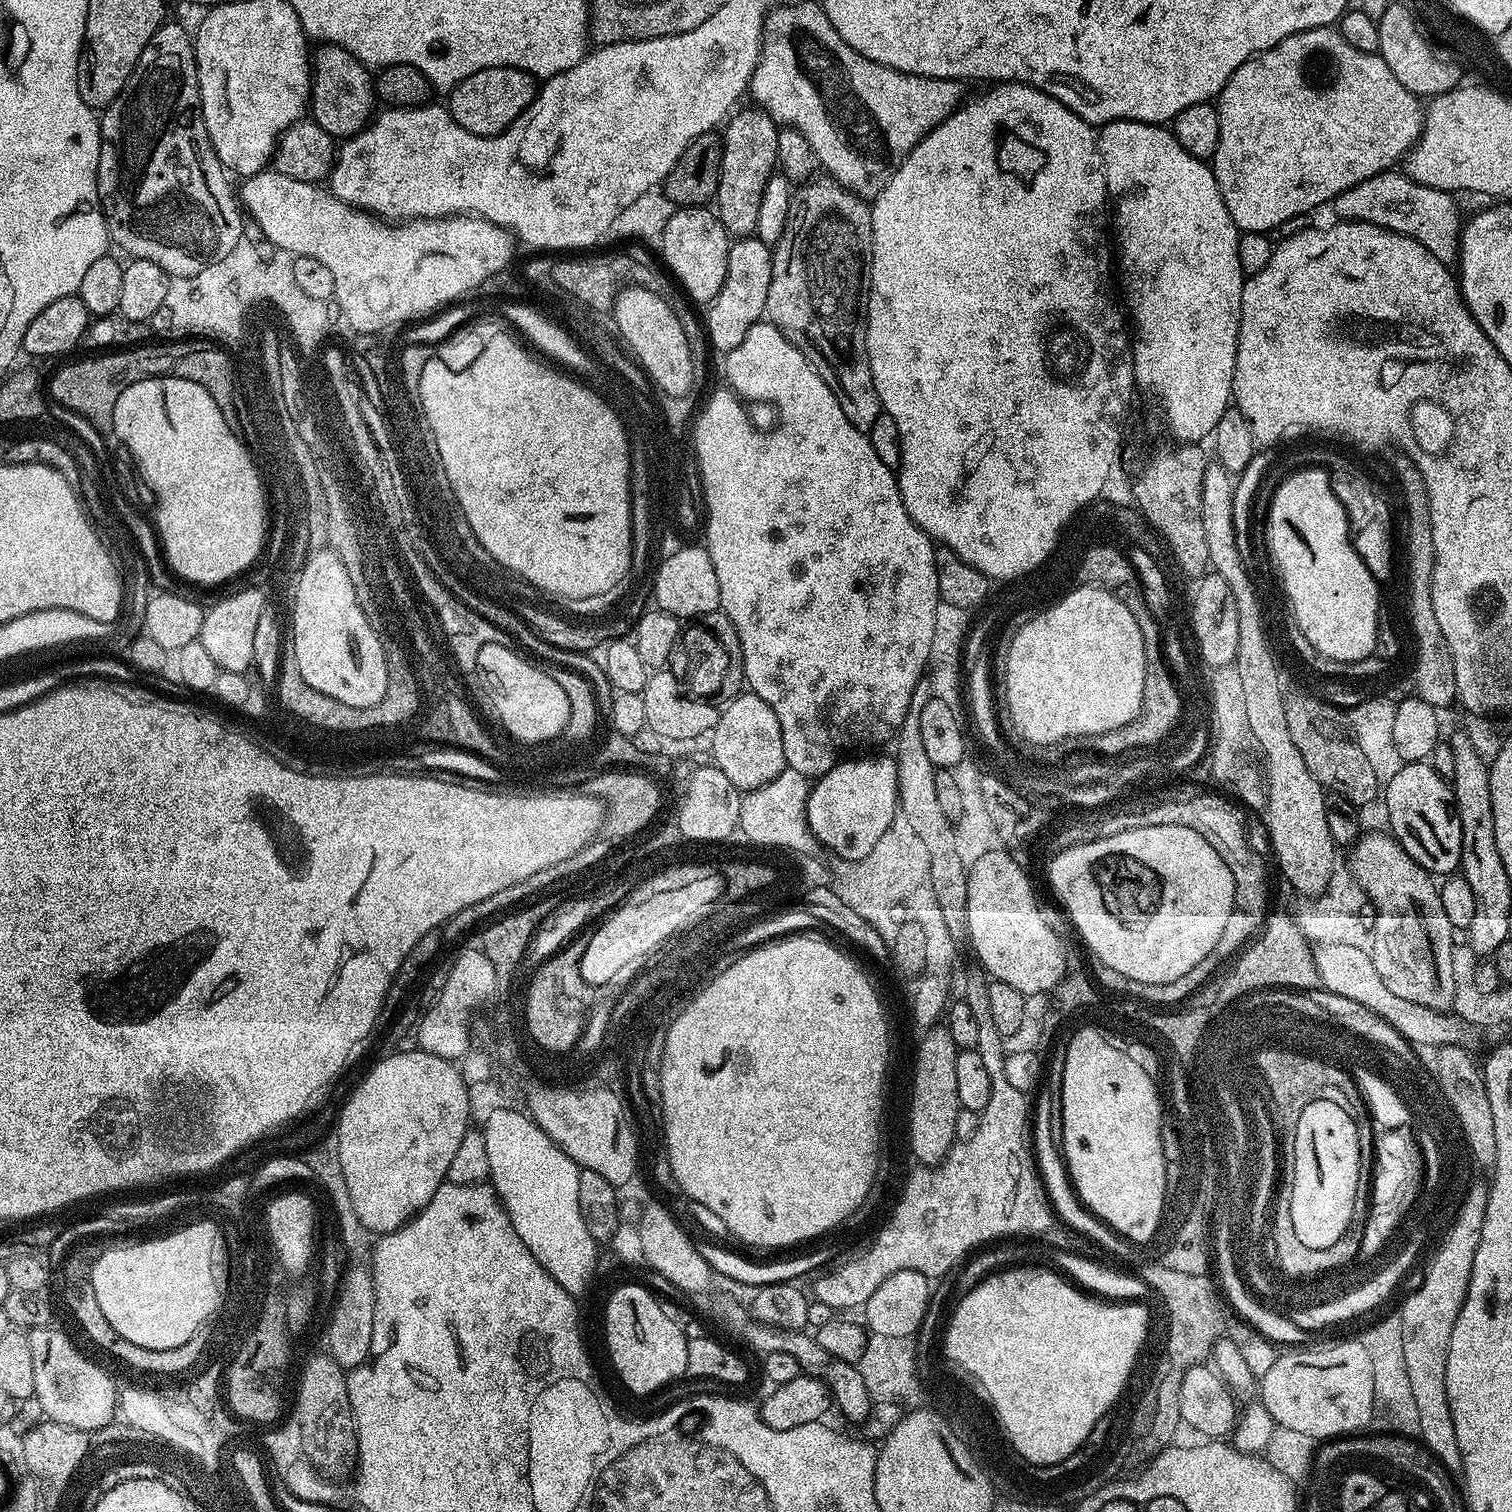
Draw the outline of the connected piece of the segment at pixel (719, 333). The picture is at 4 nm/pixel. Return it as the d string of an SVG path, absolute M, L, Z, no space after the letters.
M755 235L736 238L728 245L728 261L726 262L726 282L722 282L722 290L707 305L706 335L709 345L720 354L727 354L739 346L746 338L746 330L750 326L761 323L766 306L766 290L770 290L770 274L772 273L772 248L756 239Z

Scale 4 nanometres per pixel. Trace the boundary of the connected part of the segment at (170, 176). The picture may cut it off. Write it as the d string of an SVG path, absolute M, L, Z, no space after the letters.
M165 22L154 38L150 38L146 50L142 50L142 58L138 58L136 68L116 101L103 109L99 117L96 195L104 210L106 232L111 243L122 246L131 259L162 266L169 278L194 276L223 255L230 254L233 248L222 213L210 194L191 144L192 132L200 126L205 126L205 122L201 116L193 37L179 22Z

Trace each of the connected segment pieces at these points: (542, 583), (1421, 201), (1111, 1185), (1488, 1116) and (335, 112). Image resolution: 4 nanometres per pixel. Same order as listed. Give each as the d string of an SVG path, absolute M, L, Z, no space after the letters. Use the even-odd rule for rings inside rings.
M519 339L513 340L496 340L496 344L492 344L492 348L488 348L488 352L484 352L484 356L480 356L480 360L476 360L476 368L472 368L472 372L466 374L458 374L447 369L437 358L427 361L425 366L421 368L421 400L426 418L430 422L430 430L437 438L439 452L444 452L444 465L446 471L451 477L451 483L455 487L456 493L460 498L466 498L468 504L463 504L464 512L468 512L468 520L472 520L472 528L476 528L476 532L480 532L480 528L484 528L484 532L490 532L488 538L488 548L492 548L492 552L496 552L496 556L500 556L500 560L504 560L504 564L508 564L515 568L515 575L521 580L527 581L532 585L533 589L539 590L544 594L556 596L569 596L572 600L584 600L587 596L604 596L611 588L616 588L624 580L624 575L629 575L632 567L632 514L631 506L628 505L628 495L624 489L624 436L620 436L620 424L616 424L616 416L612 416L612 412L608 412L608 408L604 408L604 404L600 404L600 400L596 400L596 396L588 396L588 392L584 392L584 382L568 376L563 376L560 372L555 372L552 368L547 368L544 364L539 364L522 345Z
M1389 170L1354 186L1350 190L1340 192L1331 201L1330 208L1337 212L1344 222L1361 220L1374 226L1382 226L1391 232L1414 238L1438 258L1445 266L1457 263L1460 255L1459 239L1462 231L1462 219L1456 209L1457 197L1450 192L1443 192L1430 186L1422 186L1414 182L1412 177L1399 171Z
M1099 1027L1080 1028L1068 1040L1068 1049L1064 1052L1062 1063L1064 1077L1060 1083L1060 1108L1064 1112L1064 1146L1062 1155L1066 1161L1067 1173L1071 1177L1075 1193L1083 1201L1085 1208L1091 1210L1113 1233L1118 1232L1123 1239L1131 1242L1136 1238L1148 1237L1152 1232L1152 1224L1156 1224L1156 1212L1160 1212L1160 1192L1164 1189L1164 1168L1160 1168L1160 1140L1156 1140L1156 1096L1154 1092L1158 1088L1157 1082L1148 1077L1148 1072L1136 1060L1131 1060L1120 1048L1115 1048Z
M1444 1046L1435 1053L1434 1072L1440 1083L1441 1093L1449 1100L1458 1122L1465 1131L1468 1148L1474 1148L1483 1160L1481 1169L1488 1170L1496 1163L1496 1138L1494 1136L1494 1114L1490 1111L1490 1094L1484 1085L1484 1073L1478 1060L1475 1060L1464 1046Z
M321 43L315 49L312 65L312 98L310 116L326 134L334 138L347 138L361 132L373 115L372 100L377 99L369 69L354 54L347 52L342 46ZM369 76L369 80L368 80Z

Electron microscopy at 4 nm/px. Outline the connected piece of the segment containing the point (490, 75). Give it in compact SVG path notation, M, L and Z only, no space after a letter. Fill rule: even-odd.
M487 68L470 74L446 96L448 113L470 134L497 136L512 125L532 105L538 91L537 81L521 68Z

